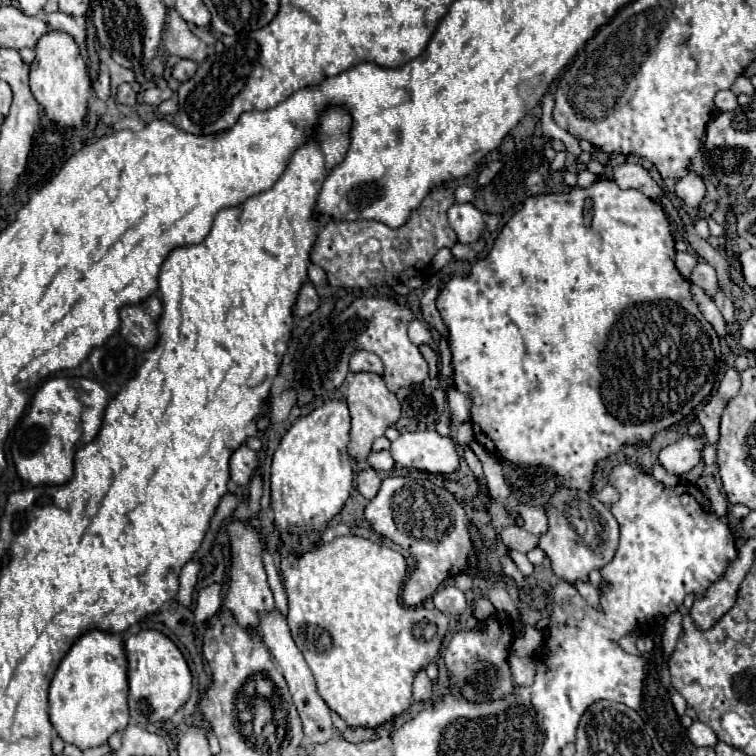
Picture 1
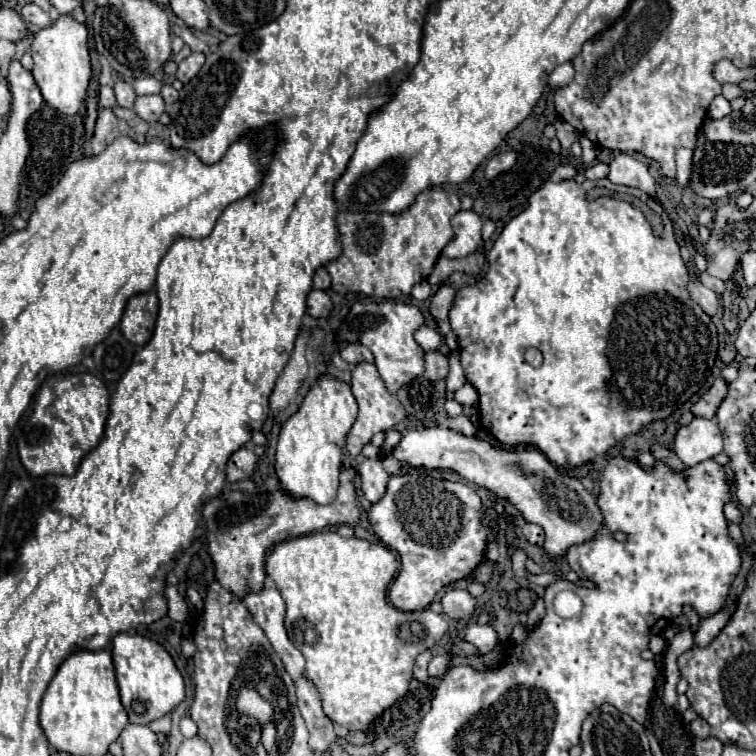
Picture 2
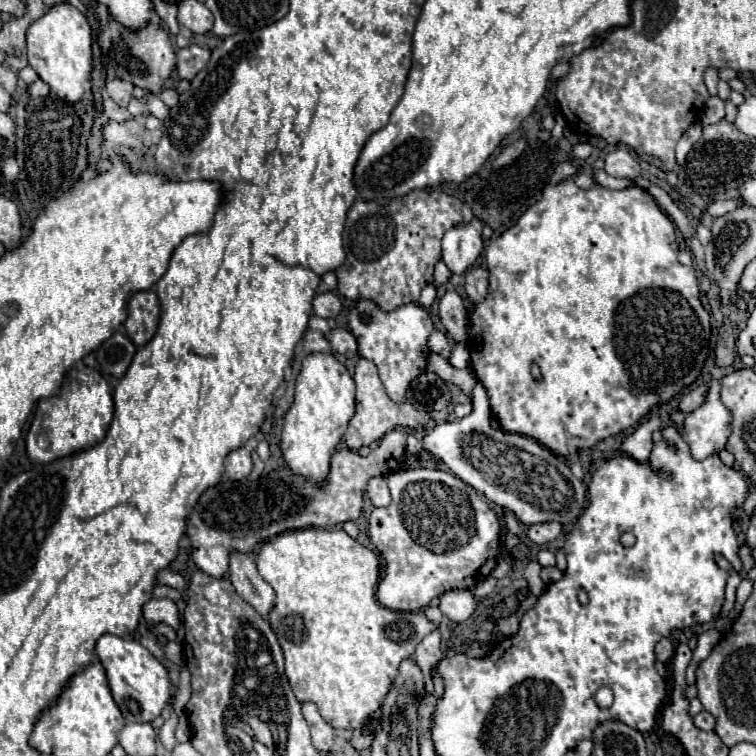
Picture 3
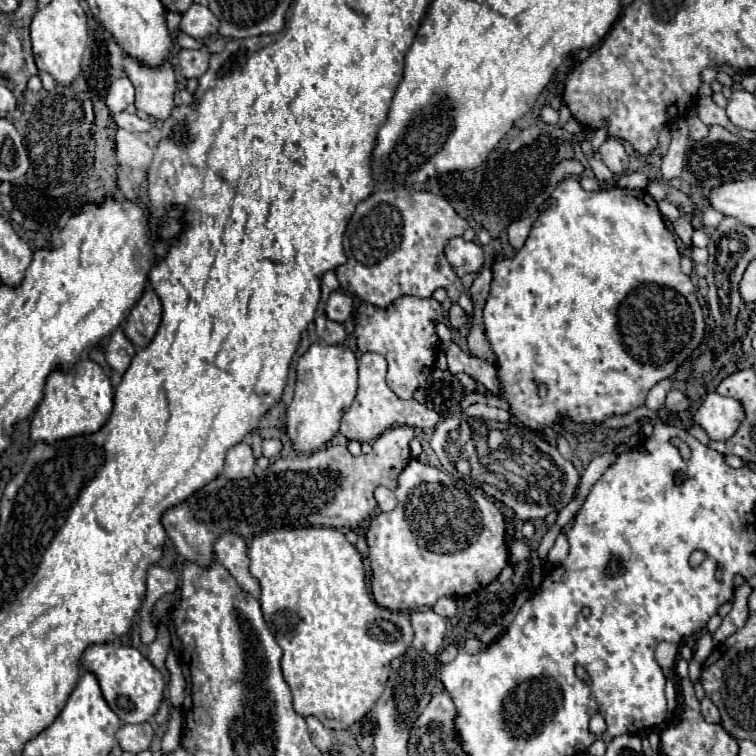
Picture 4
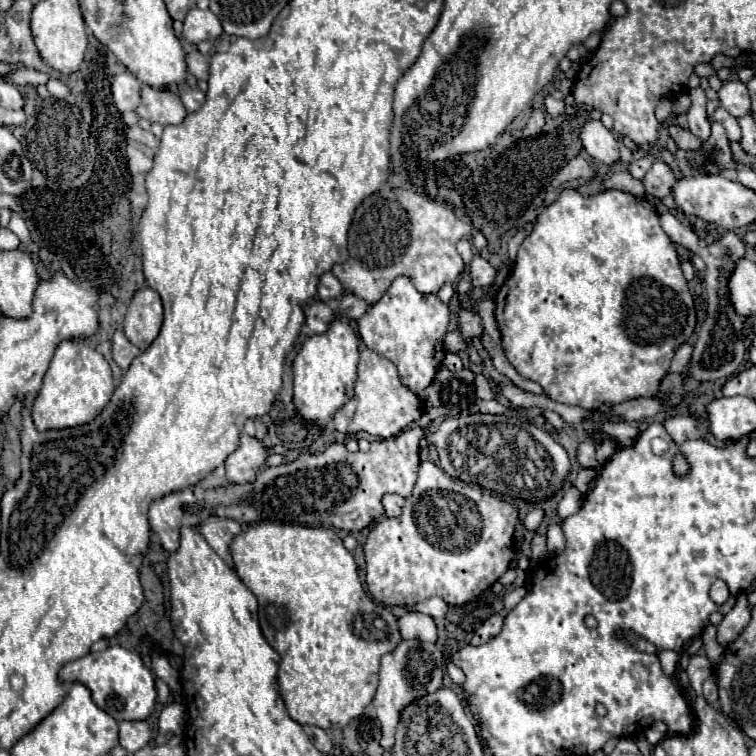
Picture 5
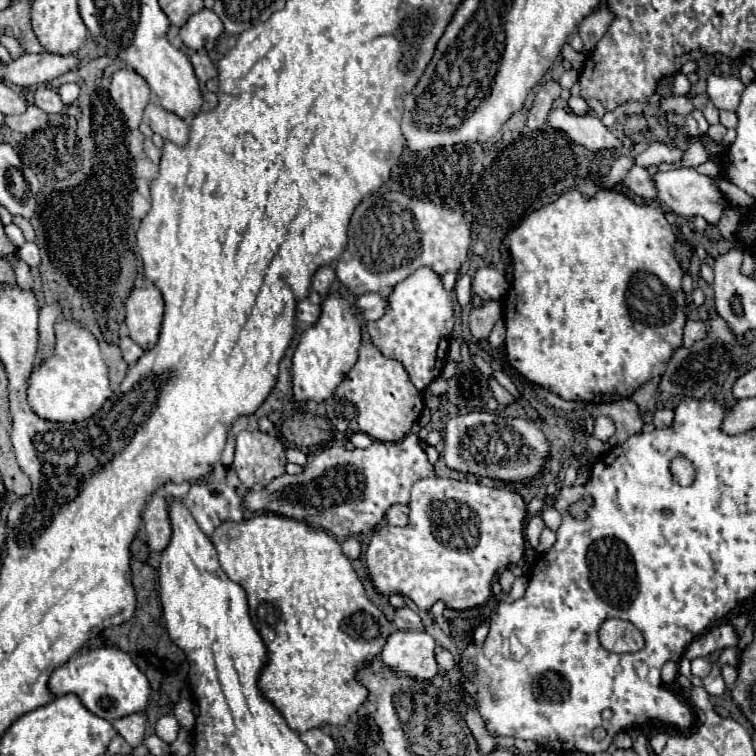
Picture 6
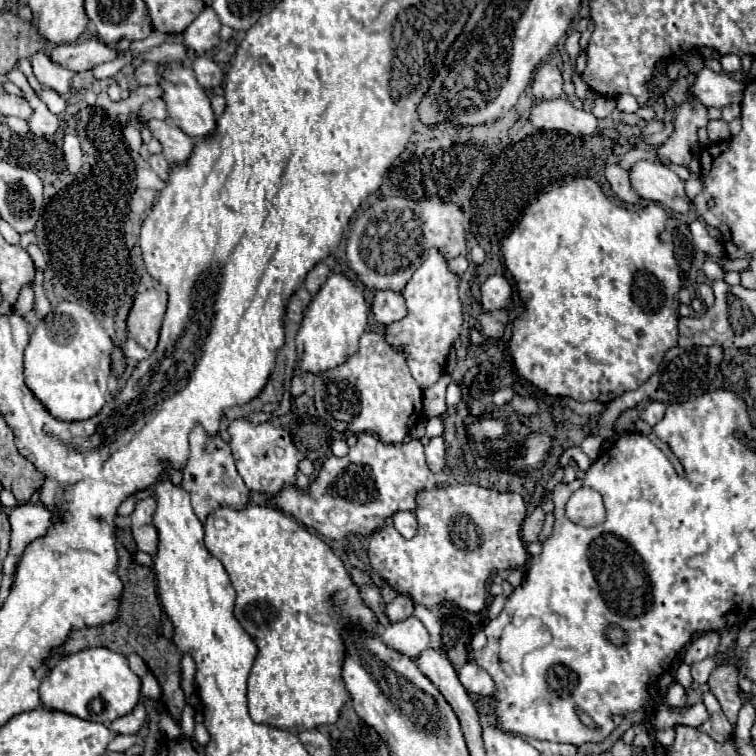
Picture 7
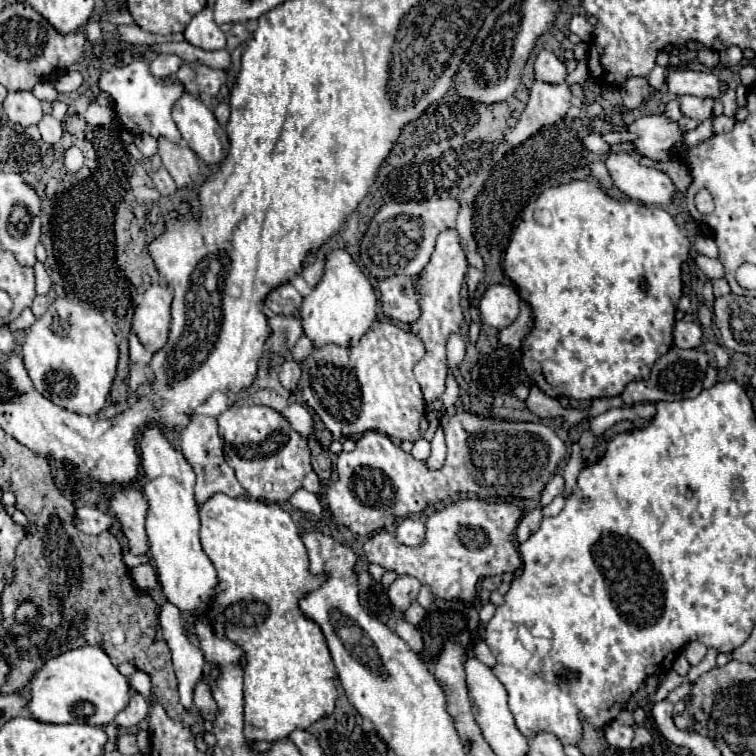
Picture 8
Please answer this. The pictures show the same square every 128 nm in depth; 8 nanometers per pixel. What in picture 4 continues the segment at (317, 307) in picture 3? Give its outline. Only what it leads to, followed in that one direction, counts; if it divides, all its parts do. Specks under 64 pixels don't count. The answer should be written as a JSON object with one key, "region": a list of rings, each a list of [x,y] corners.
{"region":[[[338,290],[338,292],[332,292],[328,302],[326,302],[326,308],[324,308],[324,314],[334,320],[334,322],[344,322],[352,316],[352,296]]]}

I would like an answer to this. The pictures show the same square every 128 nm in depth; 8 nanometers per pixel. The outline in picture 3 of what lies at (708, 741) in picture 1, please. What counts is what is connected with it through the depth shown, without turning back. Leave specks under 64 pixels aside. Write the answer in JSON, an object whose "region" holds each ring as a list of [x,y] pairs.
{"region":[[[704,710],[694,716],[694,726],[700,728],[700,730],[706,730],[706,732],[714,730],[714,722],[716,722],[714,716],[710,712],[704,712]]]}

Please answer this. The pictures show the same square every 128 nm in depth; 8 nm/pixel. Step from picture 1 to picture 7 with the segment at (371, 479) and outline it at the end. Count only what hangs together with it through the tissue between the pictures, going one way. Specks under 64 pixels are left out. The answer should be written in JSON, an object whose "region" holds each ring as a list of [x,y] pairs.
{"region":[[[396,512],[396,514],[392,514],[392,524],[404,538],[412,538],[418,532],[414,512]]]}

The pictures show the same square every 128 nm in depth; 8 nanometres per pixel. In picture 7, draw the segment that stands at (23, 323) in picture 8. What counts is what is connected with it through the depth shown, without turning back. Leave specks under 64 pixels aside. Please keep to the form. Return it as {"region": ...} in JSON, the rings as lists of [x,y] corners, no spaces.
{"region":[[[24,286],[22,290],[20,290],[20,294],[18,294],[18,300],[16,300],[16,312],[18,314],[28,314],[30,310],[32,310],[32,306],[34,306],[34,290],[32,290],[32,286]]]}

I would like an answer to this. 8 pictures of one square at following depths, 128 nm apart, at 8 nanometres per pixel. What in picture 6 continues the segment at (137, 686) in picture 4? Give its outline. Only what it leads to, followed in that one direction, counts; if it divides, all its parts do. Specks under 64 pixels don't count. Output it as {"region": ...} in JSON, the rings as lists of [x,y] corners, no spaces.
{"region":[[[96,648],[72,656],[66,664],[52,672],[50,690],[56,696],[70,692],[78,694],[90,712],[110,722],[134,712],[144,712],[150,700],[150,682],[146,674],[136,666],[134,658],[120,648]]]}

